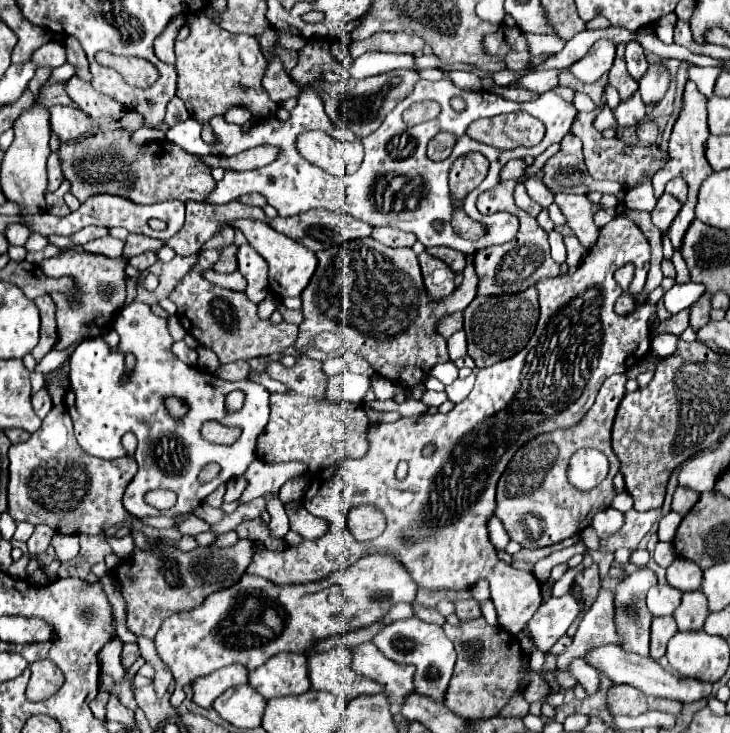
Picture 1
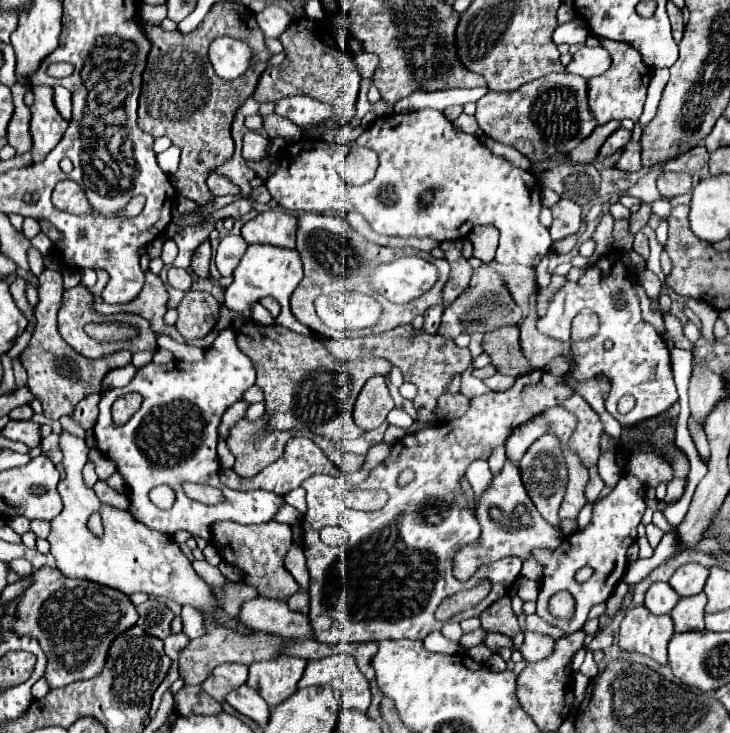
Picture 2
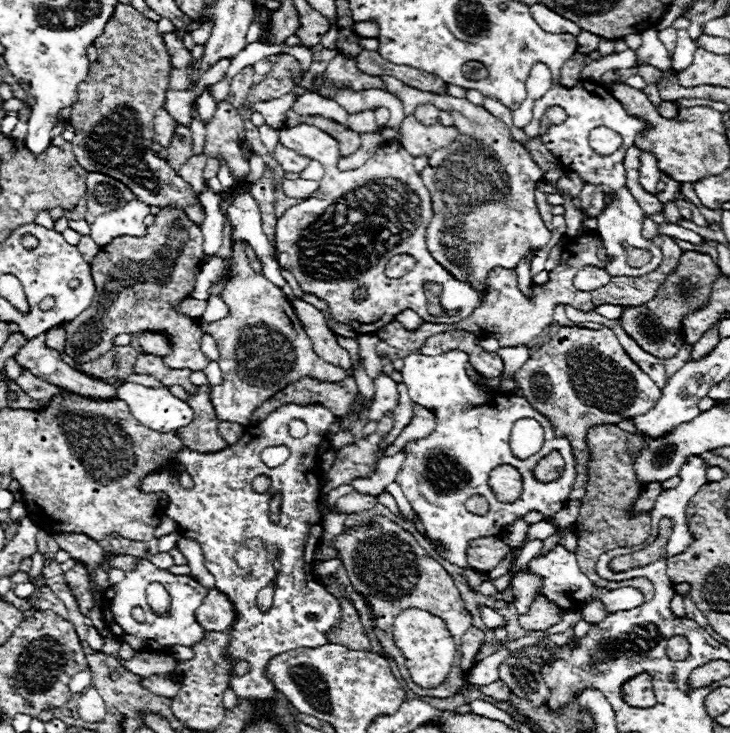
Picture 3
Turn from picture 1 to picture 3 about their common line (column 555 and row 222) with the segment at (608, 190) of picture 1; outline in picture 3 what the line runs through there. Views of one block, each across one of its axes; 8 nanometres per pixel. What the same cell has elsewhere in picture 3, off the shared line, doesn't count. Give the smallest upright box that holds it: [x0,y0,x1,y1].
[66,208,208,370]

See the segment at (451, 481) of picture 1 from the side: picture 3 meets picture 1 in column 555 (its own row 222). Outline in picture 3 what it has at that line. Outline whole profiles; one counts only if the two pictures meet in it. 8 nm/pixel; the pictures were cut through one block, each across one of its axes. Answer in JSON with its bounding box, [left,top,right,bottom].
[276,124,482,334]

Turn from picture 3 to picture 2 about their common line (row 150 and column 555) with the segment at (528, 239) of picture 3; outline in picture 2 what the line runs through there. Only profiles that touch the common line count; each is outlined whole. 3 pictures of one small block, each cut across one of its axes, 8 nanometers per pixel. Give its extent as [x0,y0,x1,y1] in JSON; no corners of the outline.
[520,440,568,528]

